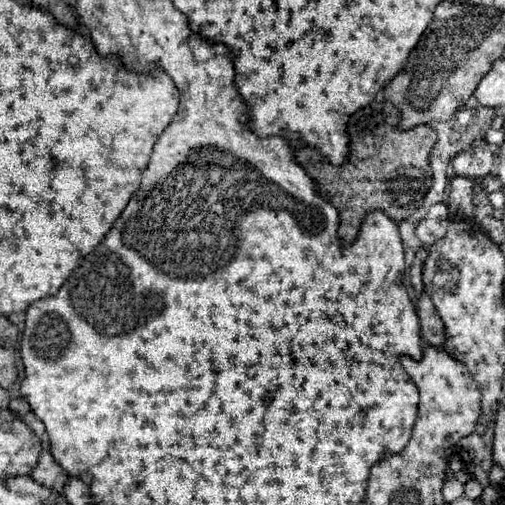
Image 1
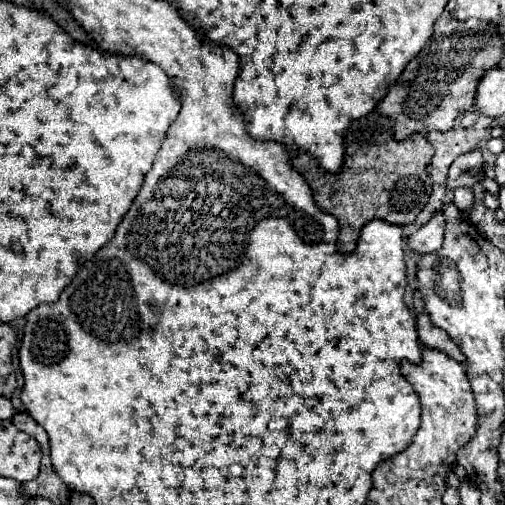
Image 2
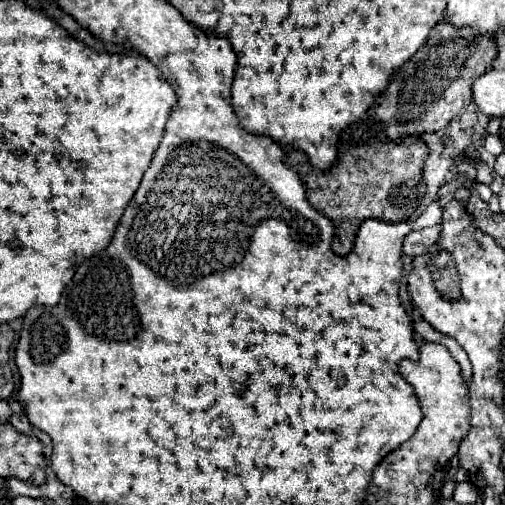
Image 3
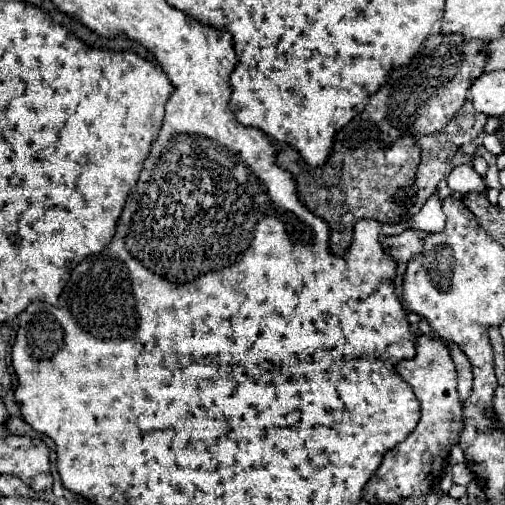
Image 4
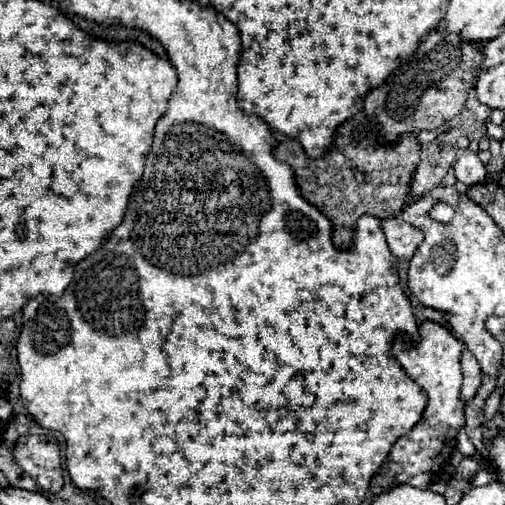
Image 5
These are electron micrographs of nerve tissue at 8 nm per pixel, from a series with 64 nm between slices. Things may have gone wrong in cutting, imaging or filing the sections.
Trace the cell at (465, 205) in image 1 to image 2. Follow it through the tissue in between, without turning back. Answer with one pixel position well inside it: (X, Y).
(464, 197)

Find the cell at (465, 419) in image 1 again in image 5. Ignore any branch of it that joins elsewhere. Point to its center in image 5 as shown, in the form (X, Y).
(433, 362)

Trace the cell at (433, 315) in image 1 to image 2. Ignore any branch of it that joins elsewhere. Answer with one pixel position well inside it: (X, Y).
(432, 337)

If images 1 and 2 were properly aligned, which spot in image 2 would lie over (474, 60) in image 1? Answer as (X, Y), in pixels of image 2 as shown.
(477, 69)

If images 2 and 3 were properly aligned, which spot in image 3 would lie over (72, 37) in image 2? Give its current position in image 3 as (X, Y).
(72, 37)

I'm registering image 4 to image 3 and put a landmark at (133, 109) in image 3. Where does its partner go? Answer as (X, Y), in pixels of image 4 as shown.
(133, 109)

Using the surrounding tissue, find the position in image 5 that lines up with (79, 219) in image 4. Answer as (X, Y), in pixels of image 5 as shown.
(86, 215)

